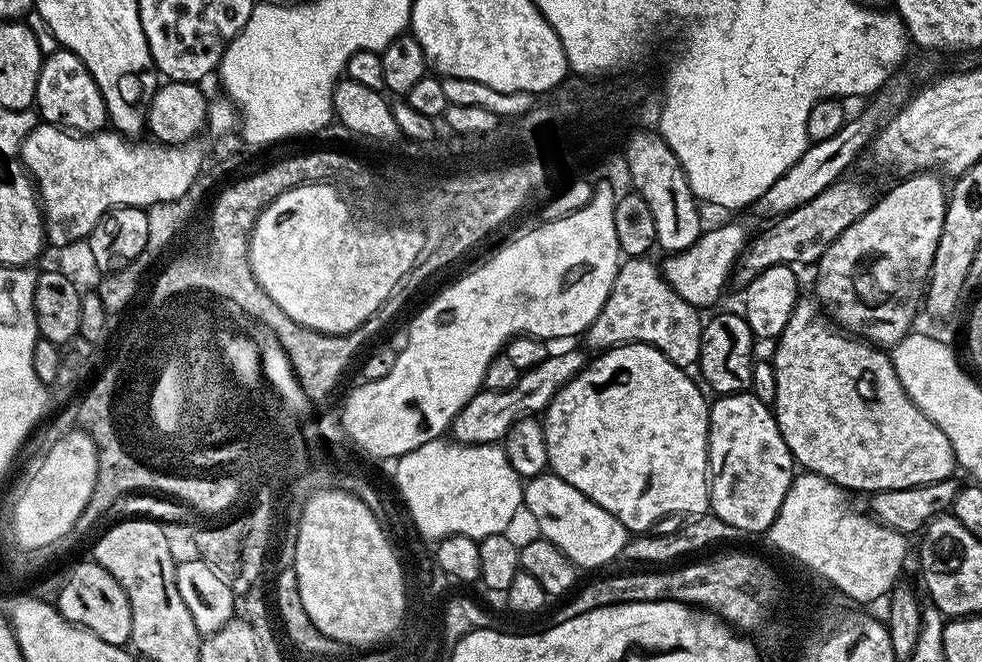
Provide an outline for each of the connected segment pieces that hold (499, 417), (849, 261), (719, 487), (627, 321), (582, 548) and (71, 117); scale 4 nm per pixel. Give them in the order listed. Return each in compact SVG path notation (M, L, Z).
M578 349L569 352L550 354L542 363L528 371L521 371L520 381L510 390L481 390L452 420L450 436L458 444L496 444L503 441L505 434L514 426L514 422L542 414L550 406L554 394L566 386L584 369L586 356Z
M932 170L918 172L904 178L901 184L894 185L881 200L879 197L873 203L870 210L866 210L866 214L862 214L862 218L858 218L858 222L854 222L854 226L846 226L846 230L838 234L838 238L818 262L820 273L816 276L815 295L826 305L827 315L841 329L854 330L857 337L885 350L891 350L903 336L912 331L914 307L908 300L884 299L894 295L903 280L923 281L931 273L934 254L938 250L938 238L942 238L942 222L948 209L949 193L946 184L944 188L943 182L936 176L939 175Z
M751 391L736 392L732 396L721 396L711 401L708 410L708 475L710 477L710 512L722 522L726 522L730 526L736 528L737 533L744 532L760 532L767 533L771 524L774 522L779 508L782 506L783 499L786 498L787 492L791 488L794 477L794 461L792 452L786 446L786 442L782 438L782 434L776 425L776 417L773 409L767 404L763 404L758 397L752 395Z
M628 258L623 261L616 275L614 286L610 290L610 298L606 298L606 306L594 318L594 322L588 327L586 339L595 350L607 350L618 344L649 344L654 346L670 362L674 362L679 368L691 369L700 359L700 330L702 327L701 313L686 298L682 298L672 289L670 282L666 282L664 273L659 263L655 264L652 258Z
M553 472L533 476L524 484L523 505L538 519L541 537L554 542L579 569L598 568L622 556L630 542L629 530L618 518Z
M55 50L43 57L34 108L45 124L55 124L73 134L91 134L101 131L109 123L108 111L102 94L82 58L67 50Z

